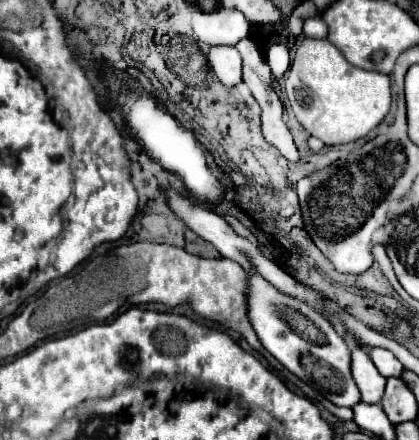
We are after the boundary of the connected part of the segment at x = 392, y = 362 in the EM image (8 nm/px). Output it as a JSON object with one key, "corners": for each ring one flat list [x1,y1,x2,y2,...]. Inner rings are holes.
{"corners":[[370,348,370,358,372,358,372,362,376,364,376,368,380,370,380,374,382,376,400,376,400,372,402,372,402,364,400,364,400,360,390,352,390,350,386,350,386,348]]}

